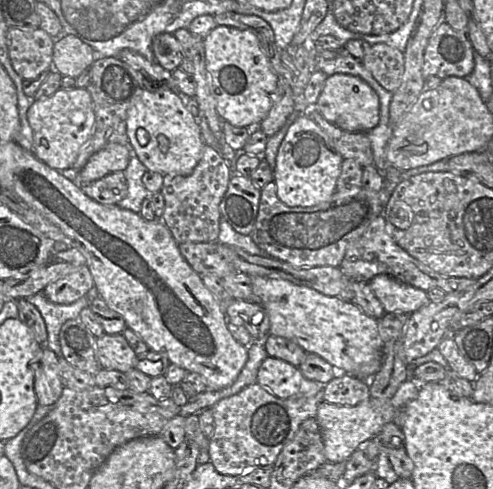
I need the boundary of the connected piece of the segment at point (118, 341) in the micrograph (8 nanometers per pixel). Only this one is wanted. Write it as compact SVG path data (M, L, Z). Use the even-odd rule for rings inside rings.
M122 333L103 334L96 339L96 356L101 368L127 373L136 369L137 355Z

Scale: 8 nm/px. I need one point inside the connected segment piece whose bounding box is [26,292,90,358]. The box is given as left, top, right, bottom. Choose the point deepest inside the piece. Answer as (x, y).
(55, 315)

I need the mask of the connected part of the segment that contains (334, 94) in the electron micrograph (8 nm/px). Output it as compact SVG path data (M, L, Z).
M334 74L327 78L315 109L330 123L347 132L368 132L380 119L377 93L362 79L348 74Z

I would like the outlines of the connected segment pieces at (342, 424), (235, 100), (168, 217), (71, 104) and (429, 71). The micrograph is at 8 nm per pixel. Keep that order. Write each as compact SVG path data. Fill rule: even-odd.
M416 379L403 381L390 399L369 399L354 405L339 405L323 401L317 409L316 420L321 430L325 456L328 462L346 461L363 443L376 436L382 427L394 421L405 405L418 395L420 385Z
M218 25L204 38L204 45L206 69L220 118L236 127L260 124L274 103L279 78L257 36L248 30Z
M205 145L201 159L190 175L164 175L160 192L164 196L165 207L162 217L156 219L164 222L178 244L218 241L220 203L233 174L232 165L221 156L217 149Z
M61 88L48 98L31 100L27 118L33 132L33 155L57 171L73 168L82 146L91 137L95 125L90 93L85 88Z
M444 20L432 32L424 52L422 74L425 79L437 76L445 79L450 76L466 78L474 68L475 51L467 34L454 30Z

